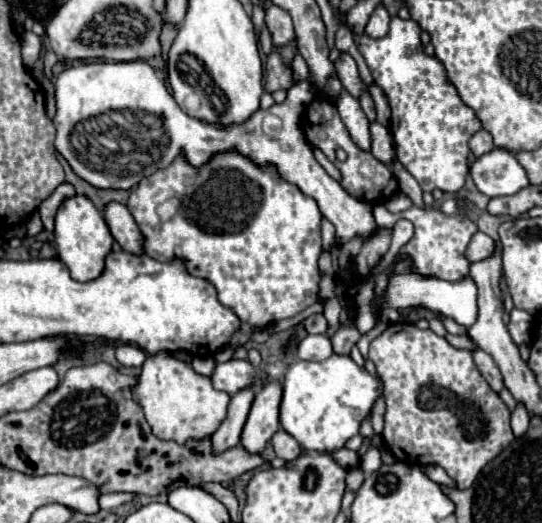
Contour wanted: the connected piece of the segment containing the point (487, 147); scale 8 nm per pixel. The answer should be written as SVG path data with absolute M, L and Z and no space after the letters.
M479 130L479 132L469 140L469 148L471 148L471 152L479 158L479 156L495 150L497 146L493 144L493 136L491 136L487 130Z

